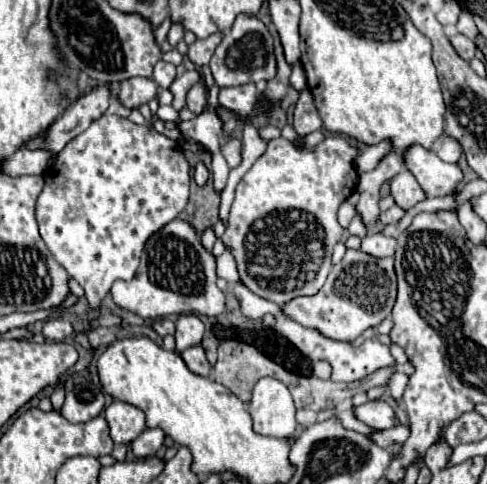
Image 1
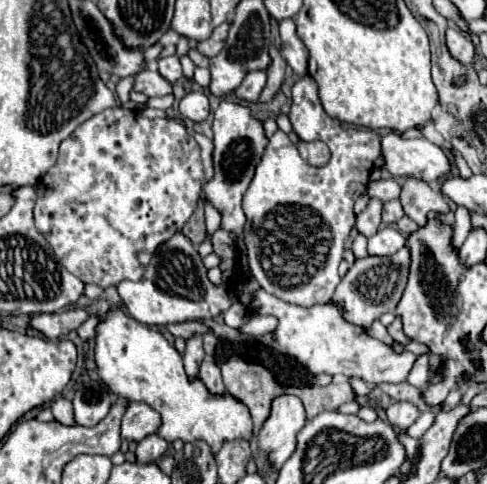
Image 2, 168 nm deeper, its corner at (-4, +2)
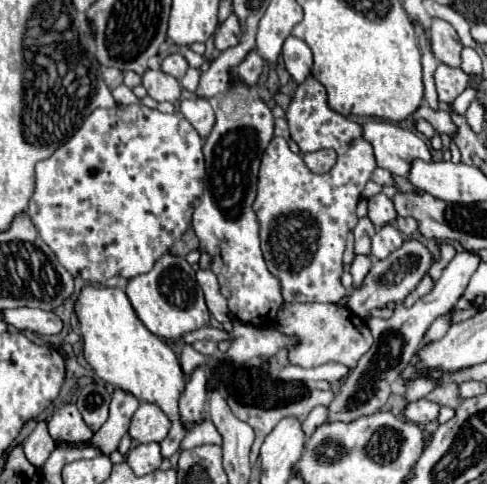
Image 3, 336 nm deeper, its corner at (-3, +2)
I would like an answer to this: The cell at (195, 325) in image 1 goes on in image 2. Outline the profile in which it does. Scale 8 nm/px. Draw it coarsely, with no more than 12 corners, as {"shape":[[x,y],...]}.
{"shape":[[202,336],[186,340],[184,366],[190,378],[204,358]]}

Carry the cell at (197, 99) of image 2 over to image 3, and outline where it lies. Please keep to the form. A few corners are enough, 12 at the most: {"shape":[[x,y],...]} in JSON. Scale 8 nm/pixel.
{"shape":[[209,100],[181,102],[181,114],[207,138],[215,112]]}

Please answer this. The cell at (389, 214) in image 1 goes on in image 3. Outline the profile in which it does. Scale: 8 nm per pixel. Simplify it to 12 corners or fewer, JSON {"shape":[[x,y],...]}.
{"shape":[[369,198],[369,220],[381,228],[397,218],[391,198]]}

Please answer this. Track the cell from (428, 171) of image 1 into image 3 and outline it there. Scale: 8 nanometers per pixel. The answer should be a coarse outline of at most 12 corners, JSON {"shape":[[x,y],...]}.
{"shape":[[370,119],[363,138],[377,166],[407,176],[411,160],[431,162],[427,144],[393,122]]}

